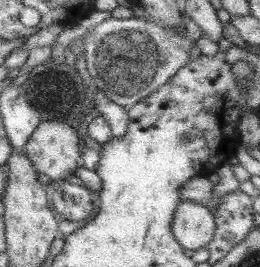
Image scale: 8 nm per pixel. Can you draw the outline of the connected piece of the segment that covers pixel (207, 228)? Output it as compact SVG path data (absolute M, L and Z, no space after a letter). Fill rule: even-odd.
M183 200L175 208L171 231L183 248L195 251L206 247L213 240L216 220L207 205Z

